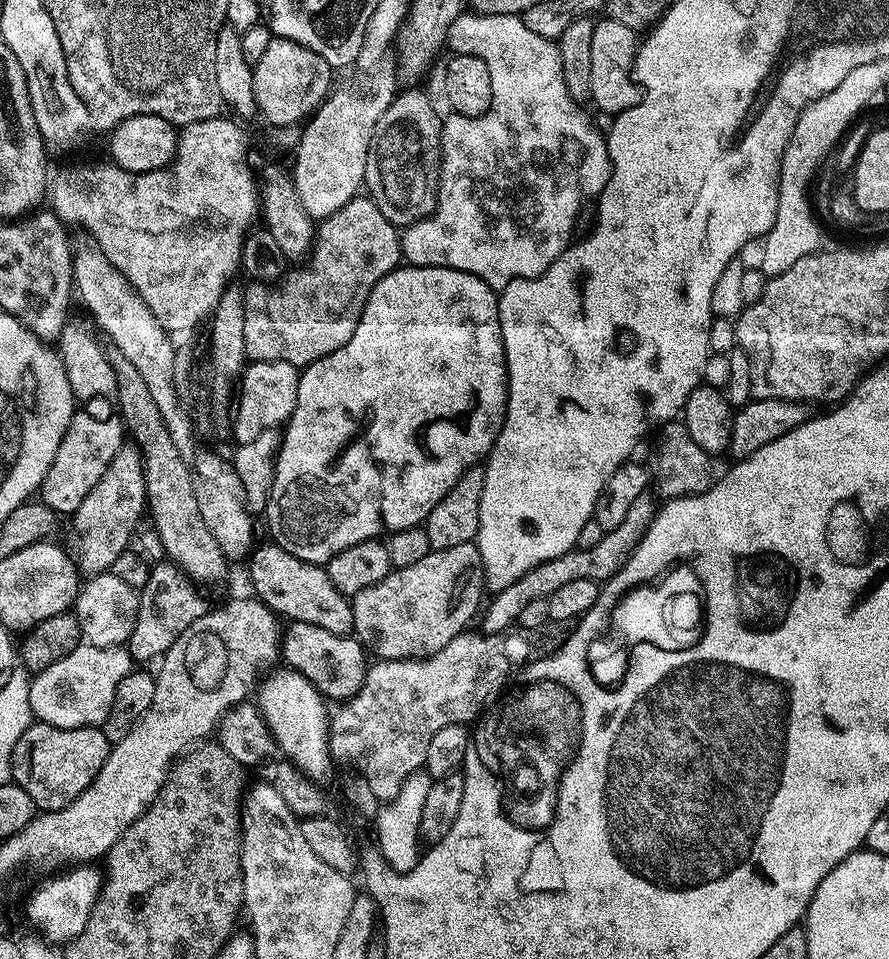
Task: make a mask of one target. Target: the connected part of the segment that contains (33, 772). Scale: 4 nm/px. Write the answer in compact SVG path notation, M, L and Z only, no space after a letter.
M33 722L26 730L26 734L18 738L18 746L14 746L12 778L18 786L22 786L22 790L26 790L26 794L30 794L30 798L34 798L37 809L46 812L62 810L70 806L74 798L85 792L94 782L94 778L98 778L98 770L102 770L102 766L108 760L109 751L110 745L103 727L59 728Z

